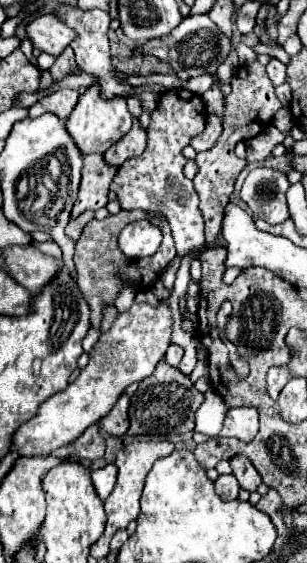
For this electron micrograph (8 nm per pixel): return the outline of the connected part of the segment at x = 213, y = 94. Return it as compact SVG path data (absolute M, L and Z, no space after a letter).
M220 86L218 88L210 88L204 96L202 96L204 104L206 104L206 110L208 112L216 112L218 116L222 116L222 108L224 108L224 102L222 102L222 92L220 92Z

